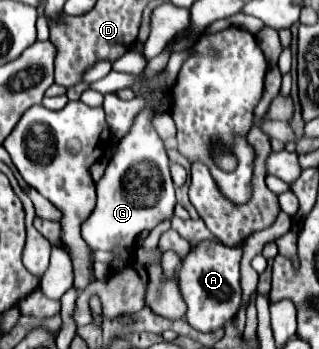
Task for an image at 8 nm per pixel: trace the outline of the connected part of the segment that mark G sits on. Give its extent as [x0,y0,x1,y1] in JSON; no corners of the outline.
[82,110,176,274]

